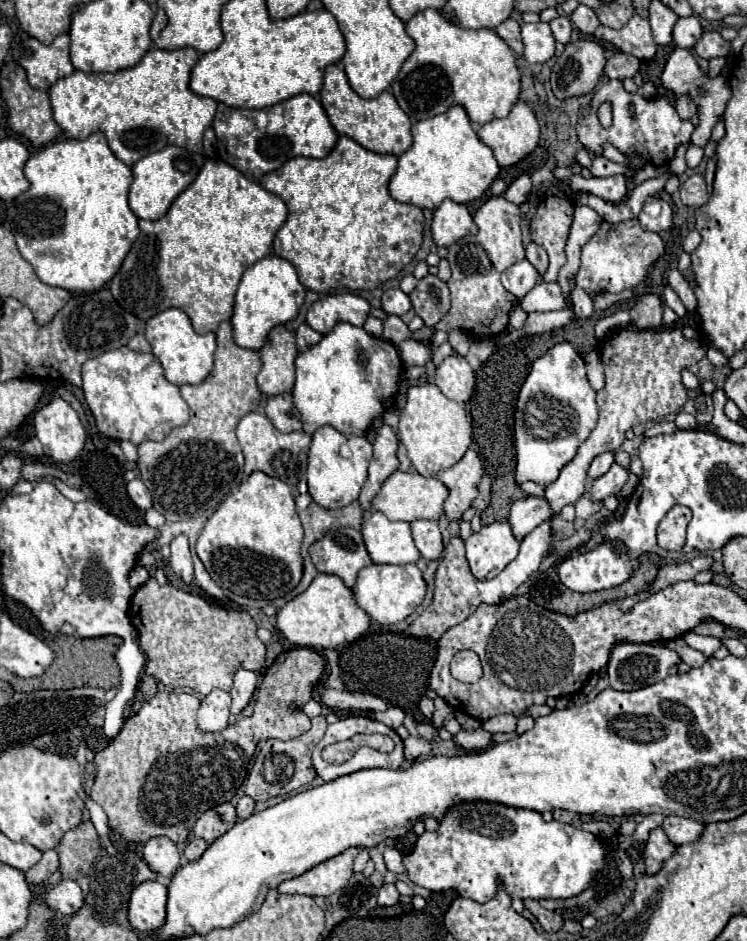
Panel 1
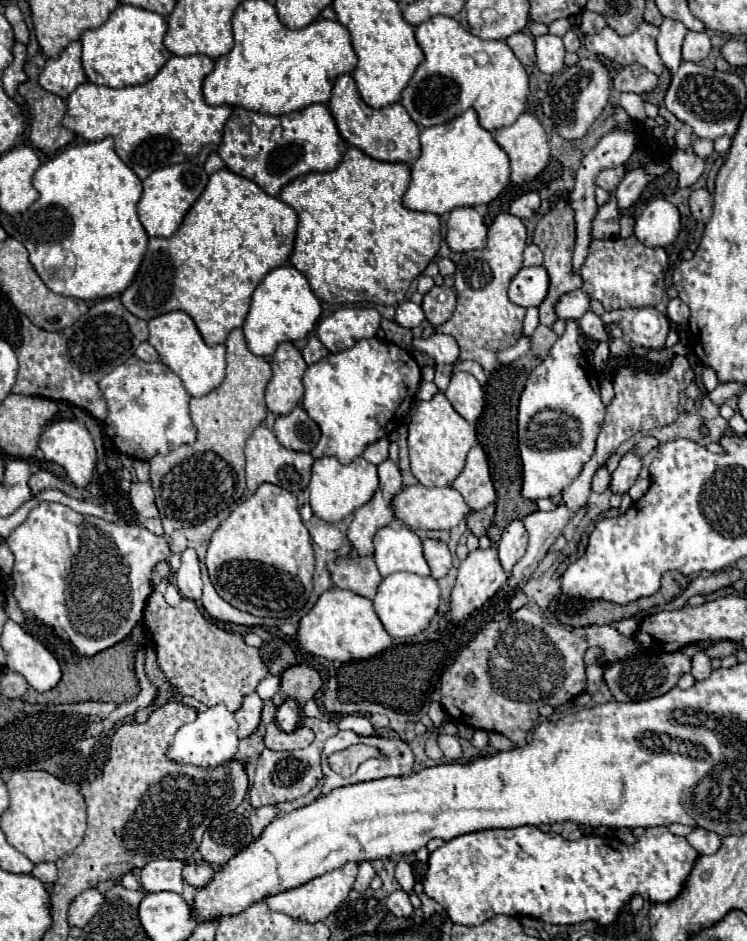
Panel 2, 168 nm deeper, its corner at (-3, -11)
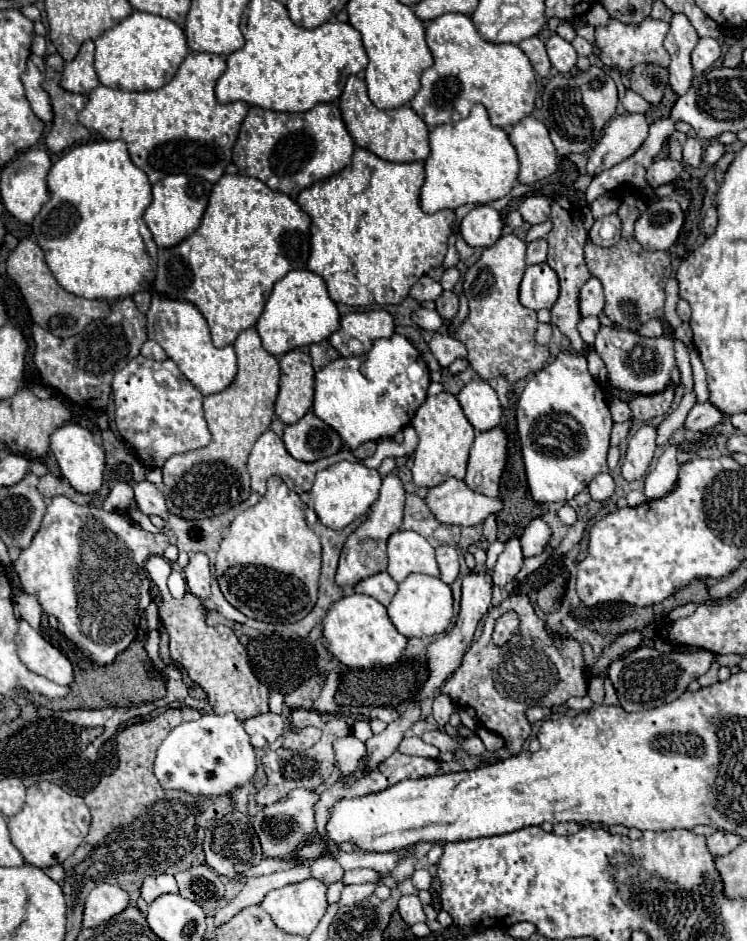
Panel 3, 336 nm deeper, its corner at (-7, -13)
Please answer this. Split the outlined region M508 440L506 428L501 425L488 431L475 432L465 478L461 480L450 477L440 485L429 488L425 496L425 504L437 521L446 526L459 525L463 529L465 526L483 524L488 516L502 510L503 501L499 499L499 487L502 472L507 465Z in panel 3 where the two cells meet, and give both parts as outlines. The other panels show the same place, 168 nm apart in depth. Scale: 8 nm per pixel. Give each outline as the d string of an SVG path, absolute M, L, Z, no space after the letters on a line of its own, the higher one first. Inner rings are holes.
M501 425L488 431L475 432L463 479L472 491L499 497L502 472L507 465L508 440L506 428Z
M448 478L436 487L429 488L425 504L435 519L446 526L476 526L483 524L492 514L503 508L499 497L488 497L472 491L464 480Z

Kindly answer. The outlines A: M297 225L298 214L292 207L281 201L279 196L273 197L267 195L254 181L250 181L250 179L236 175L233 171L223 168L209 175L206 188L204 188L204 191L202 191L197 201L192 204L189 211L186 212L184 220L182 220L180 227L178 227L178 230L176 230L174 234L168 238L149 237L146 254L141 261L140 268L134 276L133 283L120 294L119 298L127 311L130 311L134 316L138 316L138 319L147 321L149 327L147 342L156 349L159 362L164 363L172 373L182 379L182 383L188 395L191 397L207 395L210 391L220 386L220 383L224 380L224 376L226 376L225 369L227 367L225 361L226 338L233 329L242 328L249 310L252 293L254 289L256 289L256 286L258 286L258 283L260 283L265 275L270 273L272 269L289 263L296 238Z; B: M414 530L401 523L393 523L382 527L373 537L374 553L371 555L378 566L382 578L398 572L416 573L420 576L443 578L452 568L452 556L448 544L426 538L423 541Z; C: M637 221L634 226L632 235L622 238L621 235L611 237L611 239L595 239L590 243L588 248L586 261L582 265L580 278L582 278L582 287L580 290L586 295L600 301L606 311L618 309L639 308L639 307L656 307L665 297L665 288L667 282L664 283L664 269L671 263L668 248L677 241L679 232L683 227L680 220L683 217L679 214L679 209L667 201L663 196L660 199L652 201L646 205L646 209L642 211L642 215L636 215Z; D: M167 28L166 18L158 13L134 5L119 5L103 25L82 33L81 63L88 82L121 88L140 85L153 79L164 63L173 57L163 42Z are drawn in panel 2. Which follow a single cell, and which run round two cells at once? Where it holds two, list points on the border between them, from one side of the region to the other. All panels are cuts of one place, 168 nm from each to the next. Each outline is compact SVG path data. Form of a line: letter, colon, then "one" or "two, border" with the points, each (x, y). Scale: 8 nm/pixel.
A: two, border (147, 322), (154, 316), (165, 312), (183, 310), (208, 344), (224, 344)
B: two, border (422, 541), (422, 554), (431, 575)
C: two, border (632, 234), (648, 246), (661, 246), (667, 249)
D: one

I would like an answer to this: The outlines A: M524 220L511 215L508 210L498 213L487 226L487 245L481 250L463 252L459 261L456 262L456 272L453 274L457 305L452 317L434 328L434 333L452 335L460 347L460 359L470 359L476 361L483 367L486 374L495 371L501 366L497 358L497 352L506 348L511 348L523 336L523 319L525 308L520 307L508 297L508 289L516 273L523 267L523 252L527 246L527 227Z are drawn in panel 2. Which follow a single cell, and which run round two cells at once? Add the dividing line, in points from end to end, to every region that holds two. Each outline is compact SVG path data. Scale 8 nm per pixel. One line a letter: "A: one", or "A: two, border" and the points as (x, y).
A: one

